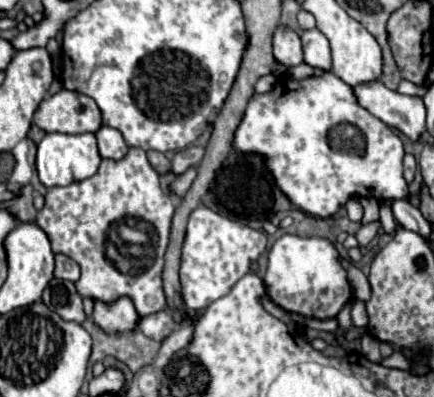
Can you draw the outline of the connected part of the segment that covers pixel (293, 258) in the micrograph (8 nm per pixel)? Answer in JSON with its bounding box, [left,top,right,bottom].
[263,237,351,319]

